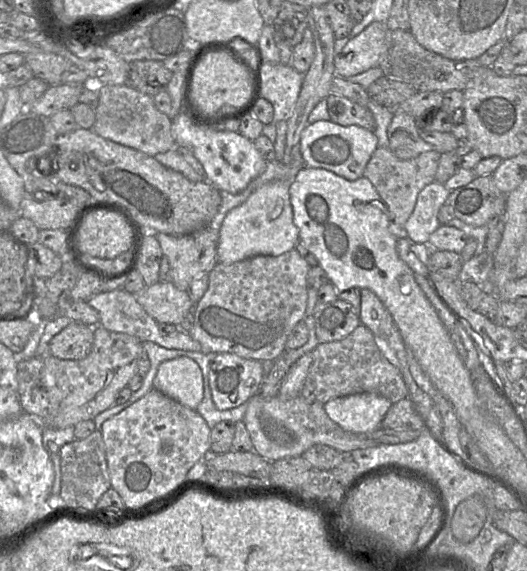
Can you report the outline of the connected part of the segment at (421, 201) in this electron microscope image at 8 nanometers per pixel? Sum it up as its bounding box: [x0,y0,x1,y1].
[405,181,449,243]

